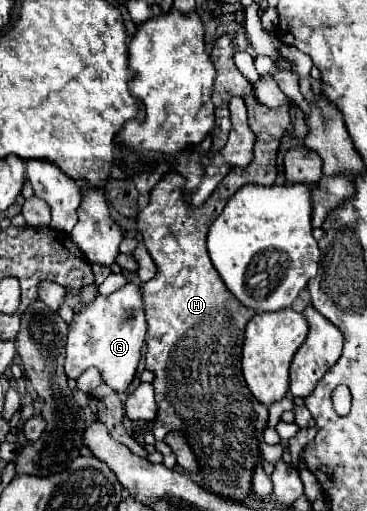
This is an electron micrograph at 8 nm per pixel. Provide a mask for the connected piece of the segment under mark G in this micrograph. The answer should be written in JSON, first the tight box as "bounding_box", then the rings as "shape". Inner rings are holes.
{"bounding_box":[64,282,148,392],"shape":[[[132,282],[112,292],[110,296],[98,294],[92,304],[80,304],[72,324],[68,326],[64,364],[66,376],[78,378],[86,368],[94,366],[100,370],[104,384],[108,384],[114,392],[124,392],[136,376],[146,330],[148,326],[144,318],[142,294],[140,288]]]}

